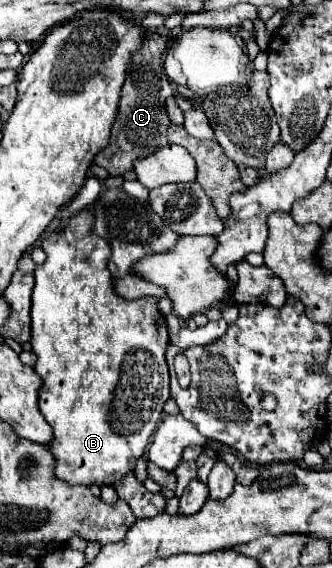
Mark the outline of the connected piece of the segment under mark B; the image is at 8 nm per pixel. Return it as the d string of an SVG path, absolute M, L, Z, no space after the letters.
M80 211L78 215L74 215L62 235L58 235L58 233L46 235L42 239L42 249L46 253L46 261L44 261L44 265L36 267L36 285L34 285L34 293L32 293L30 345L32 345L32 351L38 357L34 371L42 379L42 387L40 387L40 393L38 393L38 409L54 431L54 437L46 447L54 455L56 477L60 481L70 483L70 485L86 485L86 487L88 485L112 485L114 481L120 481L130 471L134 471L136 461L144 455L144 449L146 449L152 433L156 431L156 425L162 419L162 413L164 413L162 407L170 397L170 389L168 389L170 377L168 377L168 365L166 365L166 359L164 359L164 353L166 353L166 347L168 347L166 319L160 315L154 297L142 297L142 299L136 299L136 301L126 301L126 299L122 299L114 293L112 275L106 269L108 255L112 251L110 251L110 245L104 239L100 239L92 233L92 213L90 211Z

